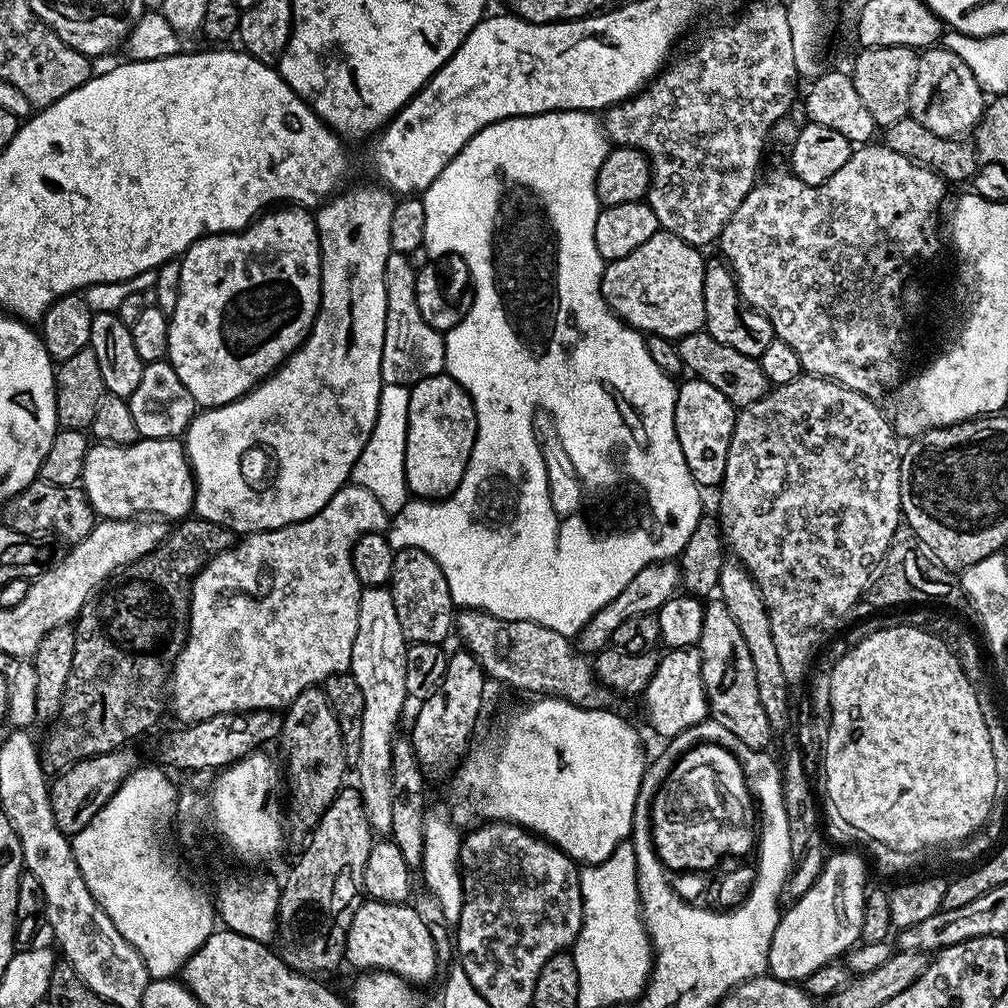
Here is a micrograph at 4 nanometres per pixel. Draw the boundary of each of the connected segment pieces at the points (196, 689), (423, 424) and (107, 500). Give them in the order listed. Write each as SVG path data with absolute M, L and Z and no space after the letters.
M349 482L333 494L330 502L326 502L326 506L322 506L322 510L318 510L318 514L297 524L275 528L269 532L249 532L241 539L244 540L241 544L239 541L235 546L228 548L225 552L219 552L215 558L207 561L191 581L186 644L179 652L175 664L173 662L170 672L170 706L171 708L173 706L177 718L180 720L178 722L182 724L196 723L218 713L284 710L294 698L298 698L298 694L302 694L302 690L323 685L324 679L327 676L333 676L336 672L349 671L352 666L354 634L358 634L358 602L362 591L362 585L358 582L352 565L354 542L358 542L358 538L362 534L384 532L389 523L390 514L386 510L382 510L378 498L374 498L374 494L370 494L370 490Z
M453 376L422 378L409 392L406 430L406 482L413 497L442 500L462 482L476 441L476 411L465 388Z
M143 438L135 440L133 444L101 444L93 443L88 450L88 457L84 463L84 469L78 481L79 487L84 489L86 498L92 504L92 509L96 512L97 517L106 520L127 520L129 518L163 518L168 522L179 522L193 511L196 503L196 479L192 476L192 467L188 464L188 455L184 453L183 443L179 439L171 440L145 440Z

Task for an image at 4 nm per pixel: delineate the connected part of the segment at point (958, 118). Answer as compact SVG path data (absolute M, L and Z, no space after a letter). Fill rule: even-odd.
M933 46L923 49L919 53L920 61L918 70L914 74L914 86L910 86L910 106L908 111L911 119L917 120L926 130L930 130L935 136L947 136L949 138L963 137L963 132L971 133L984 117L986 107L986 94L978 86L970 66L958 58L958 54L952 52L948 46Z

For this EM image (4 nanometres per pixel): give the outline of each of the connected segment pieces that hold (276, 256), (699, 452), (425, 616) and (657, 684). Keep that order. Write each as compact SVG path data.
M280 206L275 210L265 211L259 219L249 224L247 228L241 228L239 232L225 232L195 240L180 260L180 269L182 278L178 306L168 321L170 342L166 359L174 366L178 378L182 378L182 386L190 390L190 394L201 409L217 408L241 400L251 388L255 388L261 380L271 376L304 343L320 309L320 235L316 229L315 215L303 206Z
M688 378L676 389L674 402L674 434L678 434L678 446L682 446L682 458L686 458L686 466L694 478L694 482L704 490L715 489L724 481L726 474L726 454L730 454L730 438L734 434L737 408L710 382L702 382L695 378Z
M401 548L394 558L394 570L390 581L394 611L402 626L405 640L413 644L443 645L444 639L454 632L454 605L450 594L450 582L442 574L442 566L426 554L426 550Z
M695 647L665 651L662 660L666 666L654 670L654 678L650 678L643 690L642 701L644 700L644 712L648 715L653 730L662 731L665 720L668 723L667 735L674 737L682 734L682 730L709 719L708 699L702 680L702 662Z

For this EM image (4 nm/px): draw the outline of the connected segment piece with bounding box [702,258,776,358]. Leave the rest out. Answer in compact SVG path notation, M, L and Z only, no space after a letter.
M709 259L702 274L702 306L704 307L703 331L710 333L718 342L738 350L738 354L760 357L762 350L776 339L770 322L758 310L754 310L744 301L736 285L731 268L723 259Z

